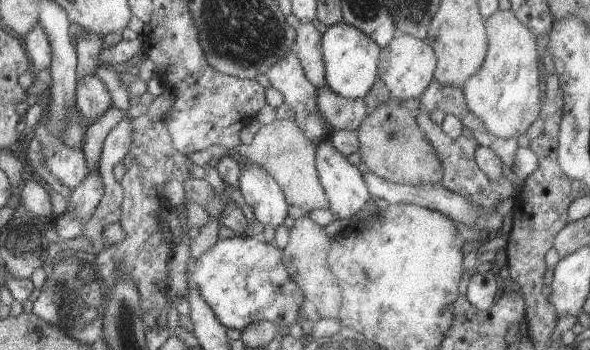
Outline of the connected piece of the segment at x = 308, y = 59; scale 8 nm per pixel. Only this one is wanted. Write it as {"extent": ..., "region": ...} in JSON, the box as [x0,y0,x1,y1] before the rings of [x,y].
{"extent":[294,22,325,88],"region":[[[311,22],[300,23],[295,30],[294,53],[300,61],[302,70],[308,82],[314,85],[314,88],[320,88],[325,84],[324,78],[324,63],[321,51],[321,34],[316,31],[316,28]]]}

